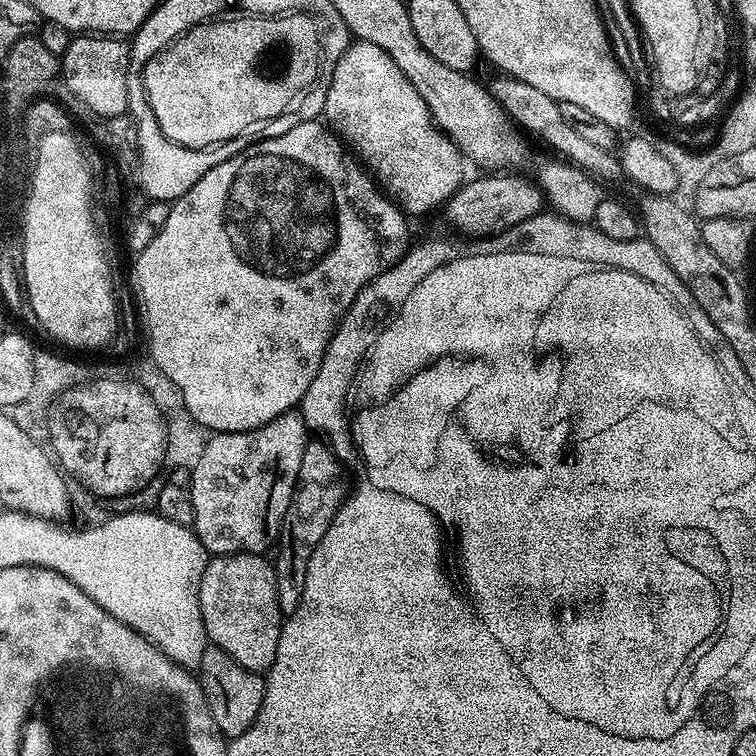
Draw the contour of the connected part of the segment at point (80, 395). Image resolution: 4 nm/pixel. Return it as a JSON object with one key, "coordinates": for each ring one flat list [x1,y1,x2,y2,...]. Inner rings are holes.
{"coordinates":[[94,379,66,389,60,396,55,397,53,404,56,405,48,416,48,436,52,439,53,448,51,451,59,467,71,479,84,484,95,497,131,496,160,476,160,464,165,463,164,448,167,442,164,418,158,406,151,400,150,394,135,379]]}

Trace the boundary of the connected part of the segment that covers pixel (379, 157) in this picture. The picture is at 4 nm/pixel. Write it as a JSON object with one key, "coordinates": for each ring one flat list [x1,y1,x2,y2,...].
{"coordinates":[[352,42,340,55,332,68,332,81,328,83,323,119,337,136,351,145,355,155,366,165,377,185,409,217,432,212,439,204,440,207,447,205,449,198,465,183,466,160,460,149,437,128,422,94,418,94,410,78,406,78,406,74,398,70,394,58,390,58,390,54,386,54,386,50,382,50,377,44]]}

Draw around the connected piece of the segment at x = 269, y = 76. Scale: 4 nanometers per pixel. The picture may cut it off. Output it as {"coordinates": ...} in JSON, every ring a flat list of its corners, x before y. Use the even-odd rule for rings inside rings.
{"coordinates":[[300,10,287,14,243,15,236,16,233,20,213,18,207,22,195,24,190,30,181,32,157,56,145,62,144,89,146,90,146,98,150,102,150,110,154,110,154,118,158,122,162,134,166,134,166,138,170,138,174,143,181,144,187,148,209,148,211,144,221,144,227,140,233,140,236,136,245,135,249,131,247,128,252,128,255,124,260,124,260,126,267,125,268,121,278,118,284,112,289,111,293,101,314,82,314,78,318,74,318,66,322,59,322,32,318,27,317,21,311,15,305,14]]}

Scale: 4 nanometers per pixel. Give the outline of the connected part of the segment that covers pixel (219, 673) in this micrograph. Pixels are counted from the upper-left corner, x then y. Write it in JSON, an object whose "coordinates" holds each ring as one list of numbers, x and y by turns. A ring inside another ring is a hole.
{"coordinates":[[209,646,200,658,198,679,206,694,210,714,214,714,214,722,218,722,225,737,241,736,256,721,264,697,264,676,261,673,246,670,246,666,234,662,226,650]]}

